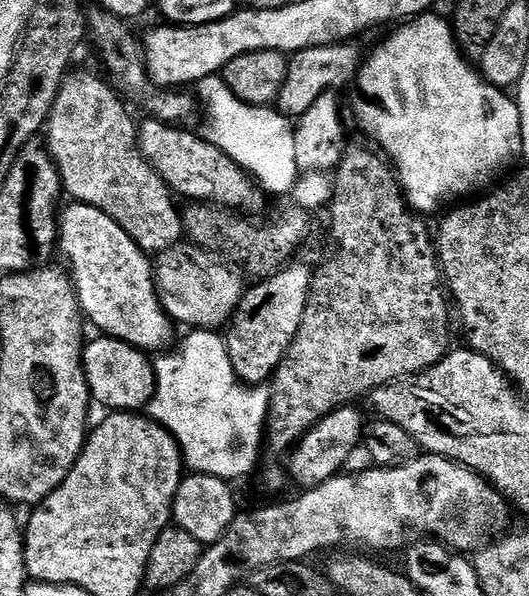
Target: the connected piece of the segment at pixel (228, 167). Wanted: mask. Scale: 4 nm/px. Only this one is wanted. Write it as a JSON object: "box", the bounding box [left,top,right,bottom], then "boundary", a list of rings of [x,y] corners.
{"box":[138,120,265,216],"boundary":[[[149,120],[140,126],[138,149],[145,162],[164,180],[169,190],[193,203],[207,203],[227,211],[251,216],[263,204],[265,195],[239,166],[217,147],[190,134],[184,128],[173,128],[164,120]]]}

